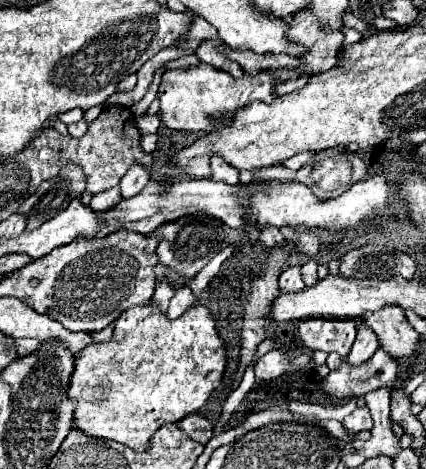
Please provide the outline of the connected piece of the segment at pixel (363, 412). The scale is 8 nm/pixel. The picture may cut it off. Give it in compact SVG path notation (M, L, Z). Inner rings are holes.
M368 406L356 408L356 410L354 410L350 416L346 416L346 418L342 420L342 424L346 426L346 430L348 430L348 432L358 432L358 430L372 430L372 426L374 426Z

